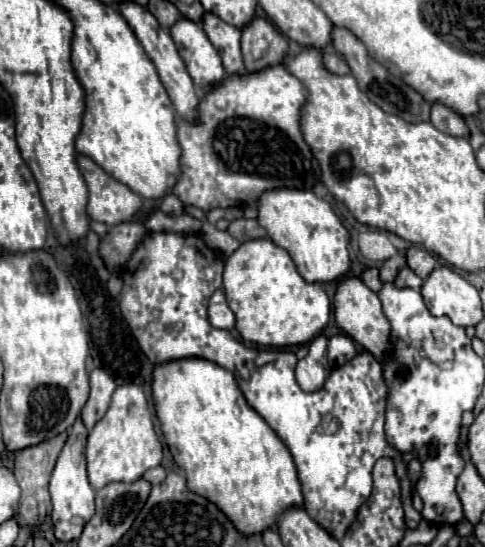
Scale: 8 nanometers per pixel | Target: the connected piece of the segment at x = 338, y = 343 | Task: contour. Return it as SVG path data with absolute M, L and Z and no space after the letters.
M334 335L328 343L328 361L332 367L342 367L356 355L356 345L348 335Z

